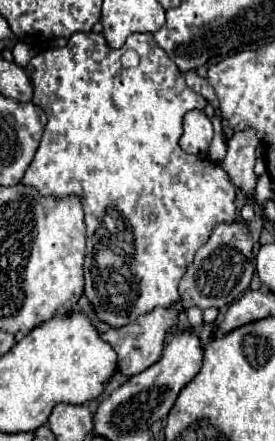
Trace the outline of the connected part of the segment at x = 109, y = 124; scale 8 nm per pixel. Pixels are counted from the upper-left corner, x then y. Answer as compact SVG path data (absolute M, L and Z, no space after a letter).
M93 32L73 34L65 48L51 48L47 52L41 52L35 58L31 58L31 62L25 66L25 72L33 82L33 90L35 90L33 104L39 106L47 114L49 120L47 120L39 150L33 158L31 166L27 168L21 184L35 188L43 196L53 196L53 198L77 196L79 198L83 212L85 212L85 226L87 226L87 254L85 254L85 264L83 264L83 268L85 268L85 296L87 296L89 304L93 306L95 316L113 328L121 328L121 326L135 322L139 316L155 310L157 306L169 308L171 304L179 302L181 300L179 280L187 272L187 266L193 262L195 252L209 240L209 236L217 224L237 220L237 206L235 206L237 188L231 182L229 174L219 164L211 162L207 156L187 154L179 146L179 138L183 134L183 116L191 110L205 110L207 100L185 84L185 76L179 74L177 66L155 44L151 34L135 34L135 38L127 38L127 42L121 50L111 50L105 44L105 38L101 34L93 34Z

